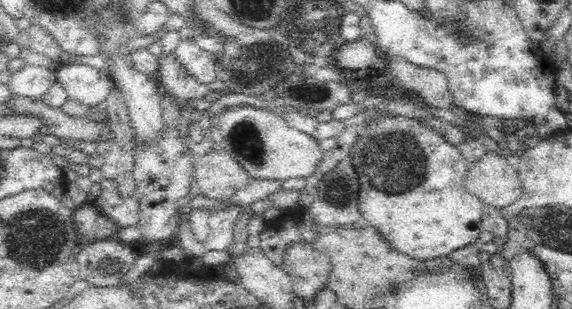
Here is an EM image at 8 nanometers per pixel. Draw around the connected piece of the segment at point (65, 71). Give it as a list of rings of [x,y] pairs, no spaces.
[[[87,64],[64,65],[58,71],[58,81],[68,91],[68,97],[86,106],[104,104],[114,87],[110,74]]]

